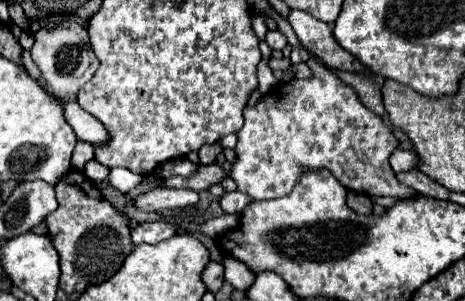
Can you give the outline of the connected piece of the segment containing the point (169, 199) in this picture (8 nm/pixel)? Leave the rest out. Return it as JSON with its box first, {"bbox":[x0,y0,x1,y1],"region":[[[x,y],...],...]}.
{"bbox":[134,187,198,213],"region":[[[162,187],[156,191],[150,191],[134,201],[134,205],[142,211],[158,211],[162,213],[164,209],[180,209],[194,205],[198,201],[198,193],[192,189],[172,189],[172,187]]]}

